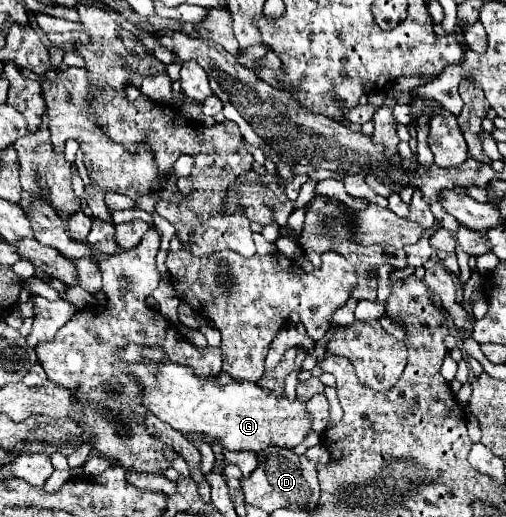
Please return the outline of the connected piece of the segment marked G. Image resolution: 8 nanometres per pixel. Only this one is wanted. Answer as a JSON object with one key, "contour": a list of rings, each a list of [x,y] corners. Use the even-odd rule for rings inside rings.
{"contour":[[[128,345],[118,355],[130,365],[130,373],[138,377],[142,389],[146,389],[146,407],[150,407],[158,419],[184,435],[204,433],[208,435],[210,443],[220,439],[228,451],[262,451],[270,445],[294,449],[304,441],[312,427],[306,401],[300,401],[298,397],[288,399],[284,393],[264,391],[260,385],[250,381],[228,383],[224,387],[218,387],[216,381],[200,381],[192,369],[170,363],[160,349],[140,349],[138,345]],[[144,357],[158,363],[158,375],[152,375],[142,365]]]}

